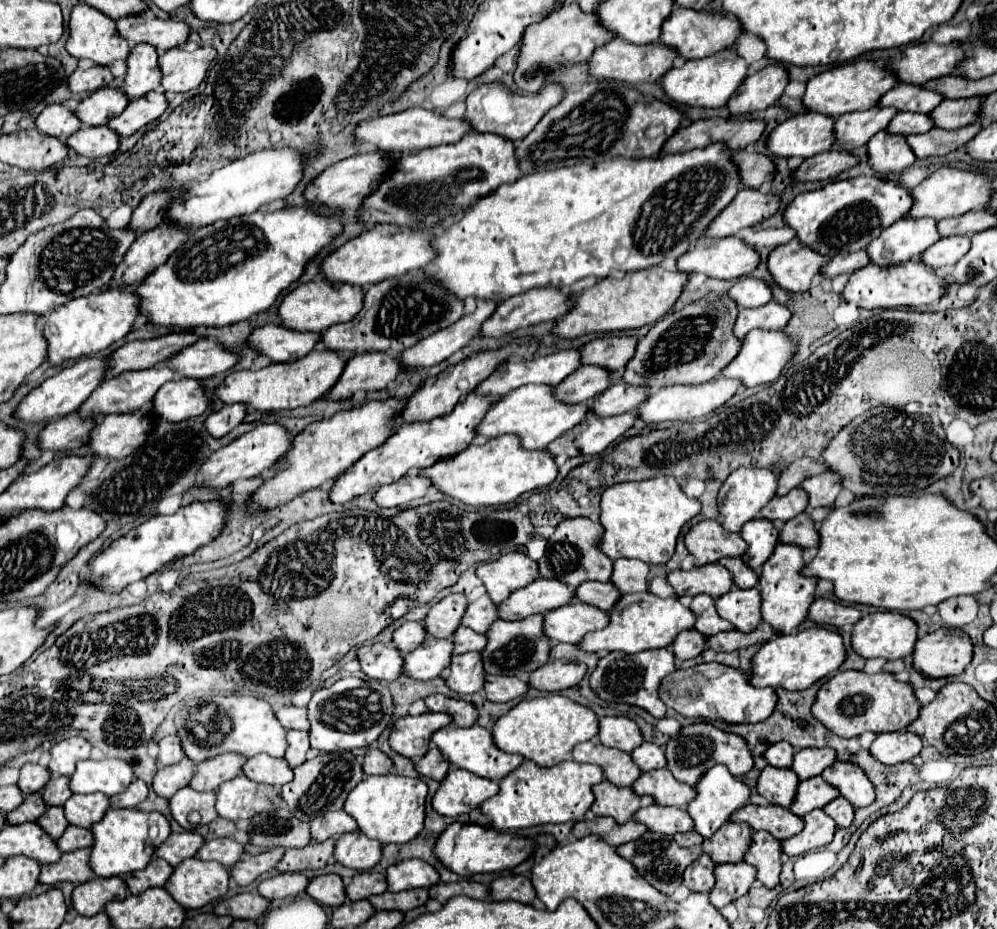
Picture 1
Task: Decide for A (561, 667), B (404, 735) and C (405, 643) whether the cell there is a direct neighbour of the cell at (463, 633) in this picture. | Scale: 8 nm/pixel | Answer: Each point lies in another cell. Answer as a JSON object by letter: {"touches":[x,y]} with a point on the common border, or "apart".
{"A":"apart","B":"apart","C":"apart"}

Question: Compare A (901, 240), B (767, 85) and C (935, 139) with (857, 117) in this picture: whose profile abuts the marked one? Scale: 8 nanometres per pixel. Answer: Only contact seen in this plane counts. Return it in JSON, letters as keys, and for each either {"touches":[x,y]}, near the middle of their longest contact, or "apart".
{"A":"apart","B":"apart","C":"apart"}

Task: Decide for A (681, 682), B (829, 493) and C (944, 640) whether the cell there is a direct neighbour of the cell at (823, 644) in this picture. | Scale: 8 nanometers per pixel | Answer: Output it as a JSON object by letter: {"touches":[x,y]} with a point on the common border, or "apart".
{"A":{"touches":[757,686]},"B":"apart","C":"apart"}

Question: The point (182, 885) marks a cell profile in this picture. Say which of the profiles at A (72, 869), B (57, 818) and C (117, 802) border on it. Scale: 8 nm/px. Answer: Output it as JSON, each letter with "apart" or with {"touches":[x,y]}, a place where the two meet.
{"A":"apart","B":"apart","C":"apart"}

